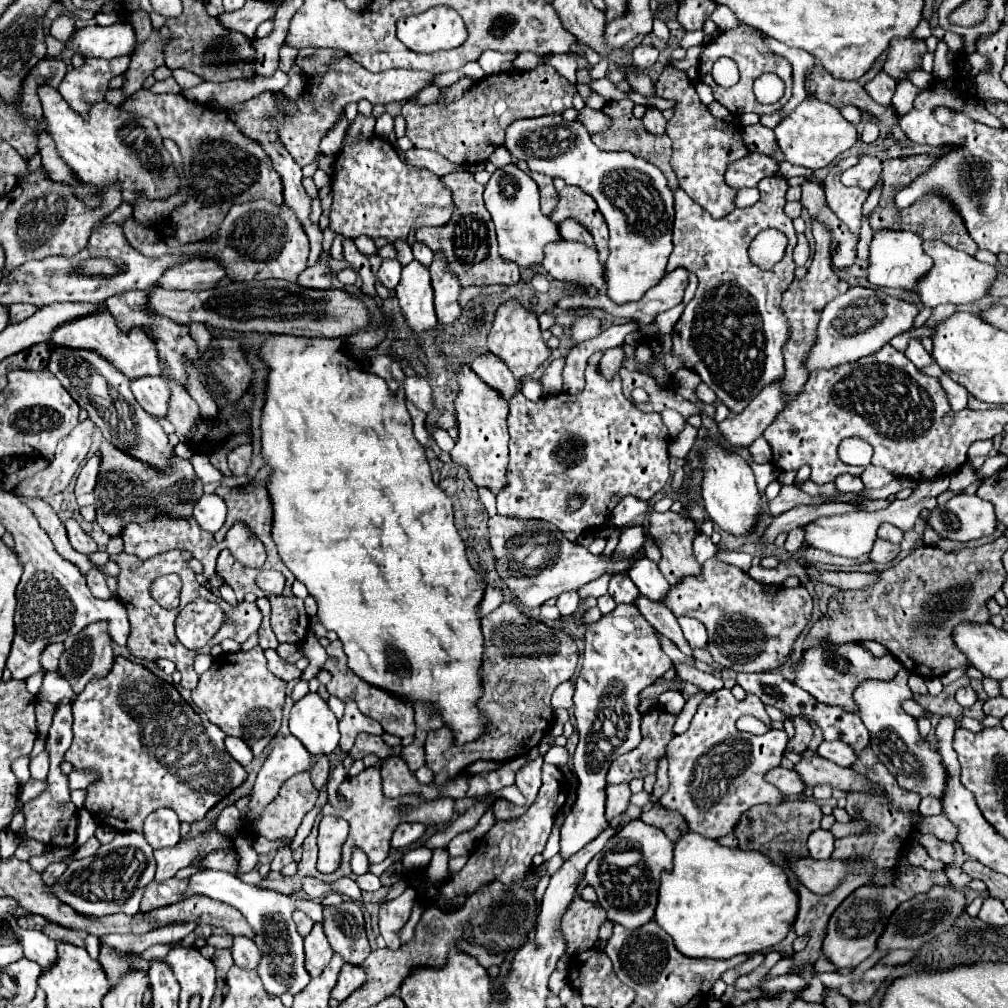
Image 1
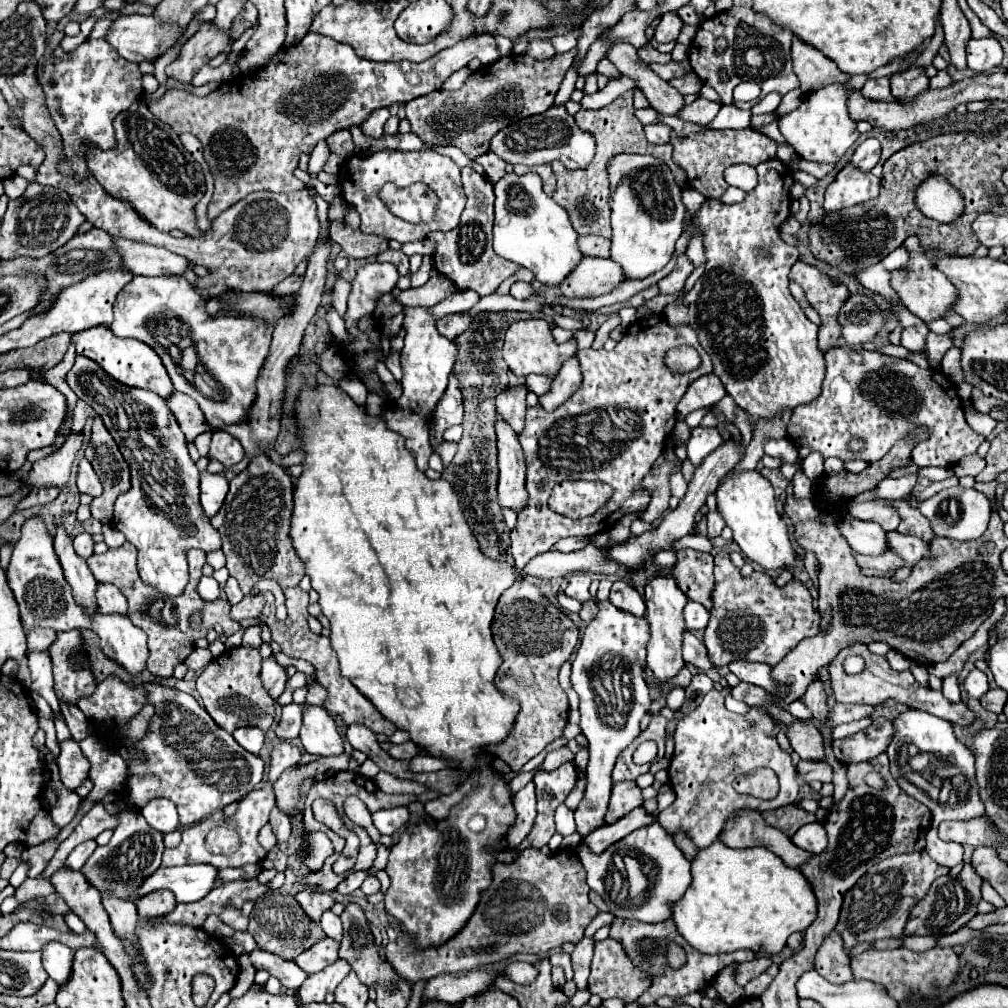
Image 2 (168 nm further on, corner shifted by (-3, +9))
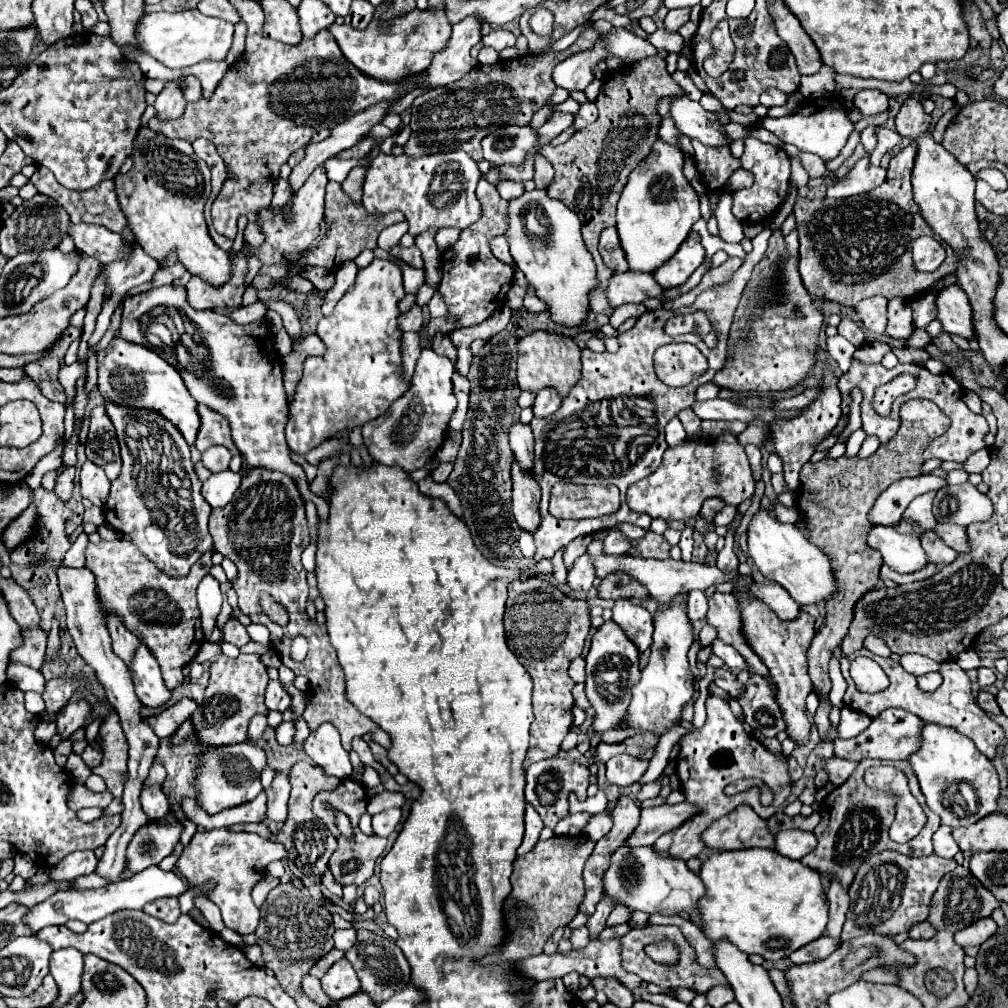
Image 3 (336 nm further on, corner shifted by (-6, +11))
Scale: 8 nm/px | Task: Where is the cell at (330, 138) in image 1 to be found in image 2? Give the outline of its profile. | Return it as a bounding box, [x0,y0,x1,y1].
[309,141,331,175]

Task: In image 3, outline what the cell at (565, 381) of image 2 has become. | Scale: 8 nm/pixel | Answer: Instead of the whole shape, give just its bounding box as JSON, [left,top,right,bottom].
[534,389,562,419]

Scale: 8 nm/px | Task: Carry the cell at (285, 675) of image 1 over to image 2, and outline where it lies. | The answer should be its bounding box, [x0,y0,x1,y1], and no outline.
[261,655,287,699]

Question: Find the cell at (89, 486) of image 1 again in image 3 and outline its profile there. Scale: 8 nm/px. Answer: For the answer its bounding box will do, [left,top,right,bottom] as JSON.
[80,461,110,507]

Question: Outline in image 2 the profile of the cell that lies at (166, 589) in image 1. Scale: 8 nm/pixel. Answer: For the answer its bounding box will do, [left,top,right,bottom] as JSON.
[67,355,223,595]

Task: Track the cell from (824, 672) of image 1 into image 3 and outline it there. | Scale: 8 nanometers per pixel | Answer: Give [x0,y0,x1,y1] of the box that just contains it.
[842,648,1004,761]

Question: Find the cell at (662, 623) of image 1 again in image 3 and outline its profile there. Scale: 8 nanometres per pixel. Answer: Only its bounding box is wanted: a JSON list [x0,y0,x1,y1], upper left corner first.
[714,669,744,699]

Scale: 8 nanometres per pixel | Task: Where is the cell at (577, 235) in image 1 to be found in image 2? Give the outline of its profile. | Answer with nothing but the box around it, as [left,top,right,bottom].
[577,235,609,257]

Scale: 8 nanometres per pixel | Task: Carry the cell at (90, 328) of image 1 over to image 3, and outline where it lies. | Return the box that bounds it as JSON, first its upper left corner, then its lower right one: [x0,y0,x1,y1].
[98,337,200,445]

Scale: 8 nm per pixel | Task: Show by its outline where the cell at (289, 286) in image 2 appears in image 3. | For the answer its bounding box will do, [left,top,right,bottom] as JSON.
[230,301,266,325]

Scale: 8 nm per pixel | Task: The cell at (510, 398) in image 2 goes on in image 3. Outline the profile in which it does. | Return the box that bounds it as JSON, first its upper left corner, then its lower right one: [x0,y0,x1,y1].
[508,421,534,473]

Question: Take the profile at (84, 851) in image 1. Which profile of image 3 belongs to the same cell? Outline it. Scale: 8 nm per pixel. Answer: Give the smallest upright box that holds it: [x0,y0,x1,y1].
[50,851,98,881]

